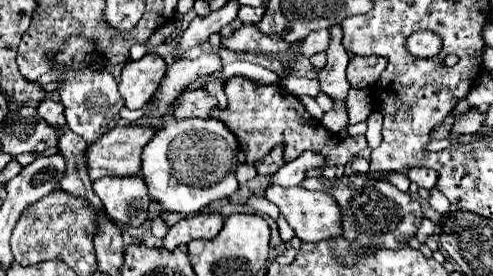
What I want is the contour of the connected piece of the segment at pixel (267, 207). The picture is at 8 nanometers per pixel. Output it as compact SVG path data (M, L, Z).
M263 195L251 197L251 199L247 201L247 205L249 205L251 209L255 209L255 213L259 213L259 215L267 215L267 217L271 217L271 219L277 219L277 217L279 217L279 209L277 209L271 201L267 201Z

